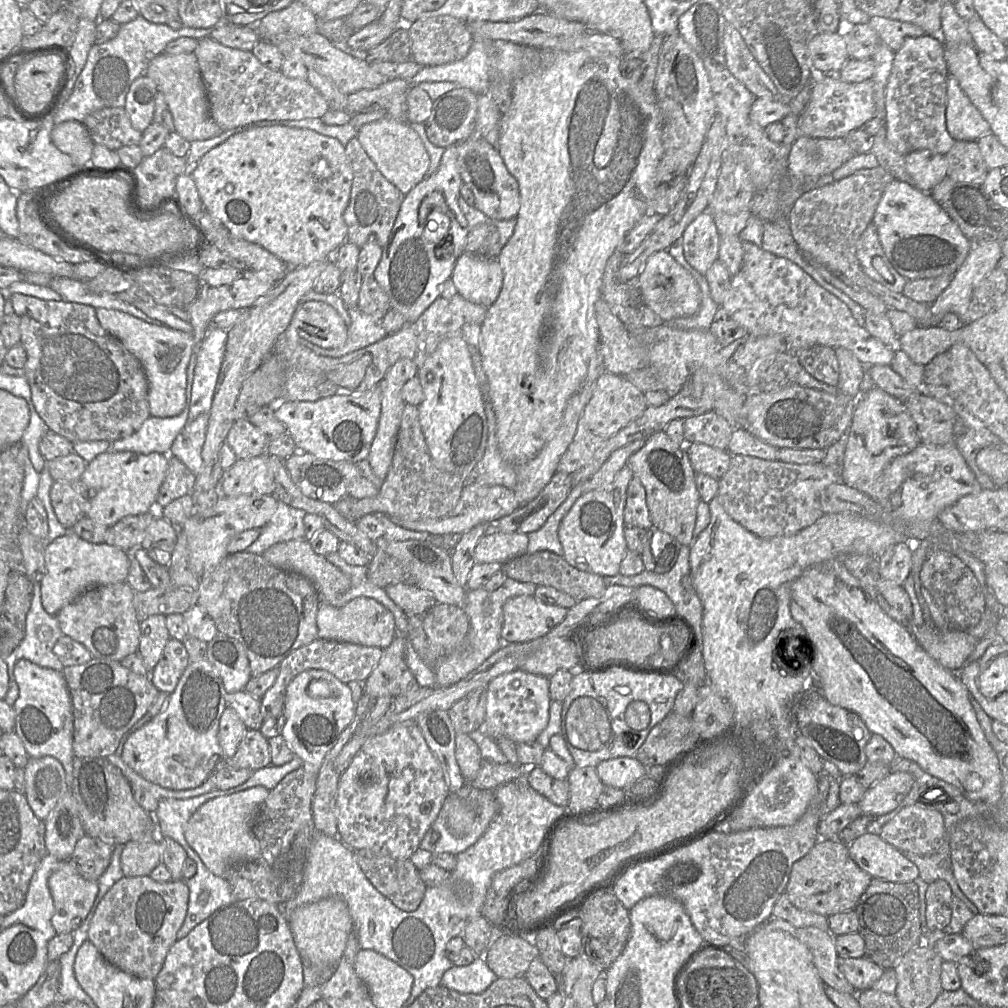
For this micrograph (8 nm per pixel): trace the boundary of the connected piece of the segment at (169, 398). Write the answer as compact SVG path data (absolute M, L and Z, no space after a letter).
M96 308L101 326L117 338L141 363L148 380L150 416L172 417L186 405L187 367L198 345L192 333L157 326L118 310Z

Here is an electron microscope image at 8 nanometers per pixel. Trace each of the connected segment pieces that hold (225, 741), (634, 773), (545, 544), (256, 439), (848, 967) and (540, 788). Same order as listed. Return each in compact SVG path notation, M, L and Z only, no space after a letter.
M229 706L224 709L220 718L218 741L222 749L222 760L231 758L243 739L248 728L235 710Z
M617 757L600 762L596 772L604 786L623 789L646 776L646 767L635 757Z
M578 484L572 488L566 500L548 517L540 529L527 534L529 539L527 554L547 550L563 557L564 552L558 538L559 526L564 516L581 495L582 484Z
M238 419L230 429L226 442L237 459L247 459L266 452L269 438L247 419Z
M838 956L837 965L856 992L871 989L885 972L885 969L864 956L861 958Z
M541 767L528 769L527 780L530 786L557 806L567 807L569 784L567 779L555 779L547 775Z

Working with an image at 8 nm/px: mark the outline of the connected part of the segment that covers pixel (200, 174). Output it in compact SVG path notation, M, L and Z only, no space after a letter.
M265 126L239 132L207 152L188 172L192 175L198 194L206 210L220 220L237 238L258 244L285 262L289 267L299 267L311 262L332 258L334 252L347 241L347 225L343 214L349 203L353 172L345 154L345 146L337 139L324 136L310 129L287 126Z

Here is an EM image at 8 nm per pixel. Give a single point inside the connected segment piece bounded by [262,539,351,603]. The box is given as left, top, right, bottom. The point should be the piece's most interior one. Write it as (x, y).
(297, 556)

